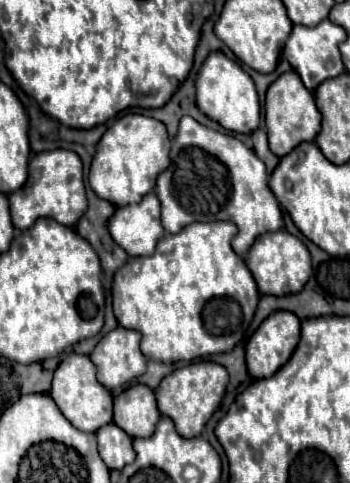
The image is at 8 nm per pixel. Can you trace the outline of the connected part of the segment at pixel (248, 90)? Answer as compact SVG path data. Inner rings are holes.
M214 51L206 57L196 79L196 105L212 121L234 133L252 133L260 125L260 101L250 75L224 53Z

